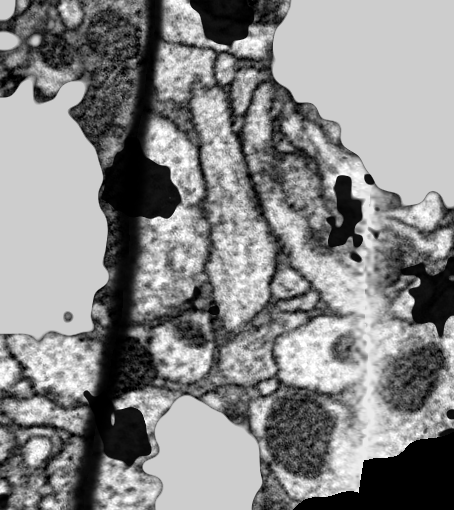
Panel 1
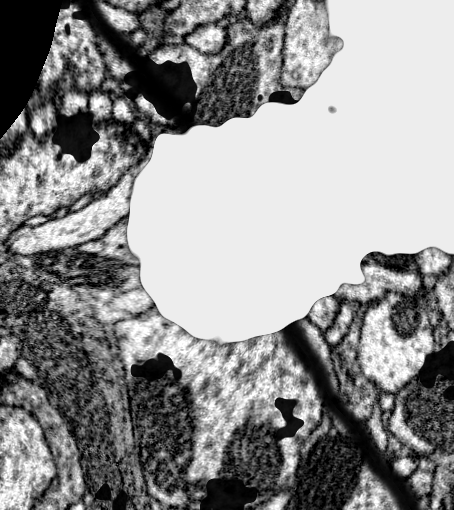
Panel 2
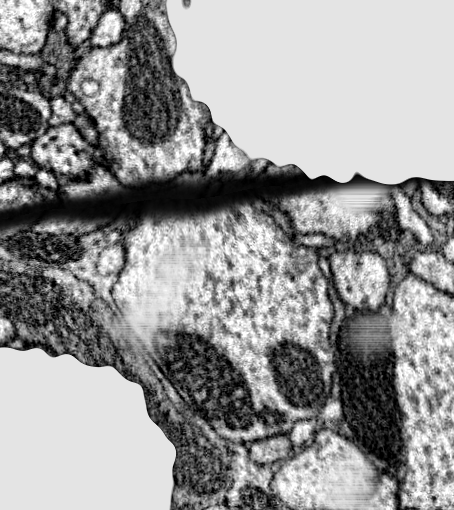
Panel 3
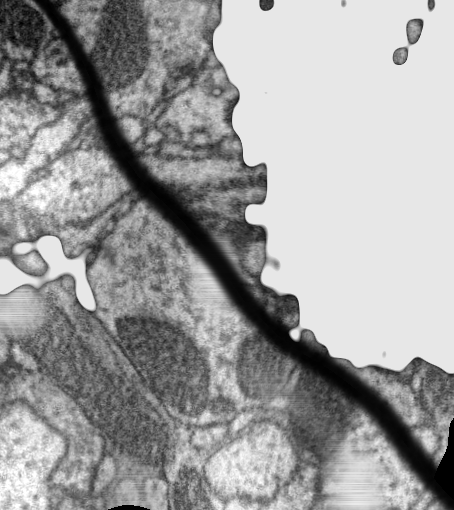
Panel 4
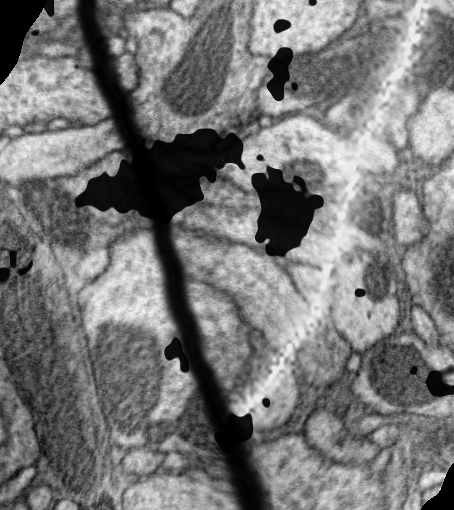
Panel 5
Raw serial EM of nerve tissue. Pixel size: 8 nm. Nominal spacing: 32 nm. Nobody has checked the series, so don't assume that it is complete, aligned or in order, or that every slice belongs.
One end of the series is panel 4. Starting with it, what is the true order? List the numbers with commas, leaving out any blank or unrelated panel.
4, 3, 2, 5, 1

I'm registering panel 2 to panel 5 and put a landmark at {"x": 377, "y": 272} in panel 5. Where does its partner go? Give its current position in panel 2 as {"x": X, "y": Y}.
{"x": 406, "y": 307}

